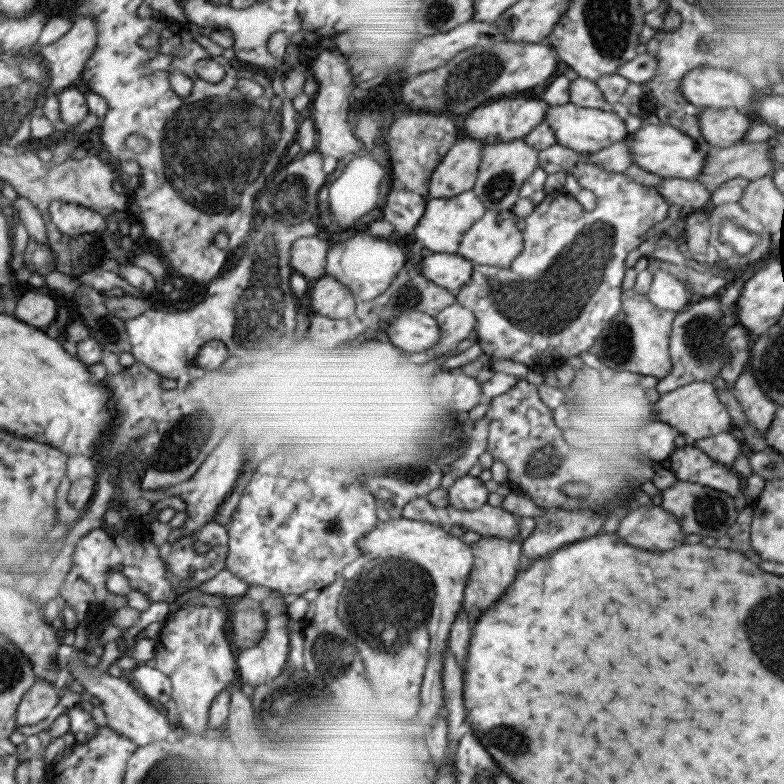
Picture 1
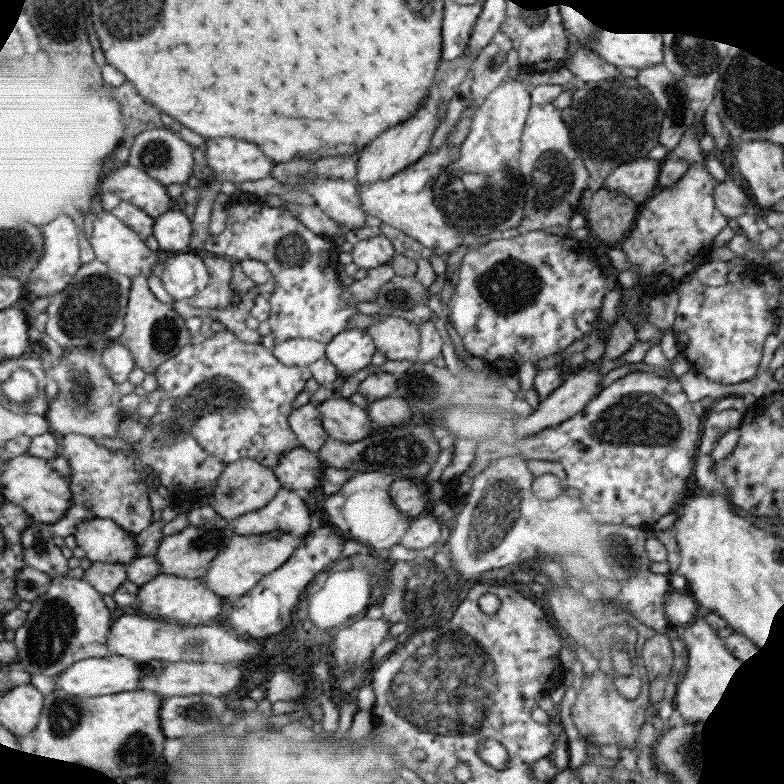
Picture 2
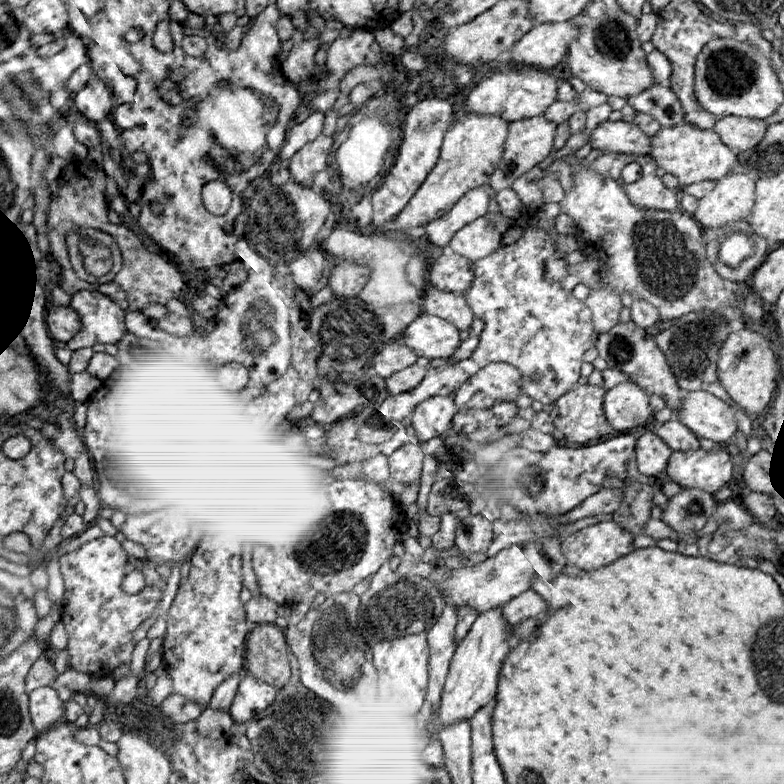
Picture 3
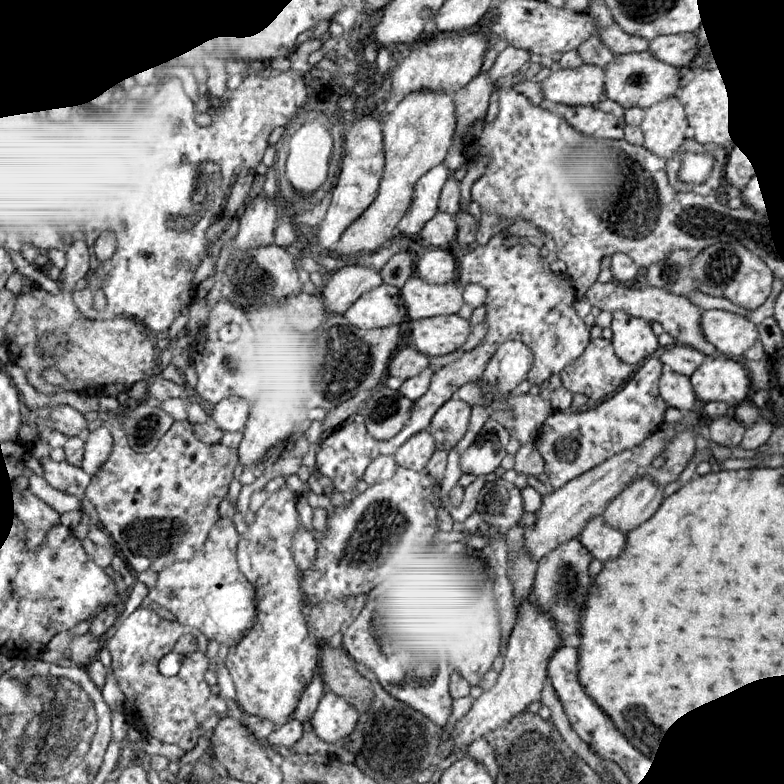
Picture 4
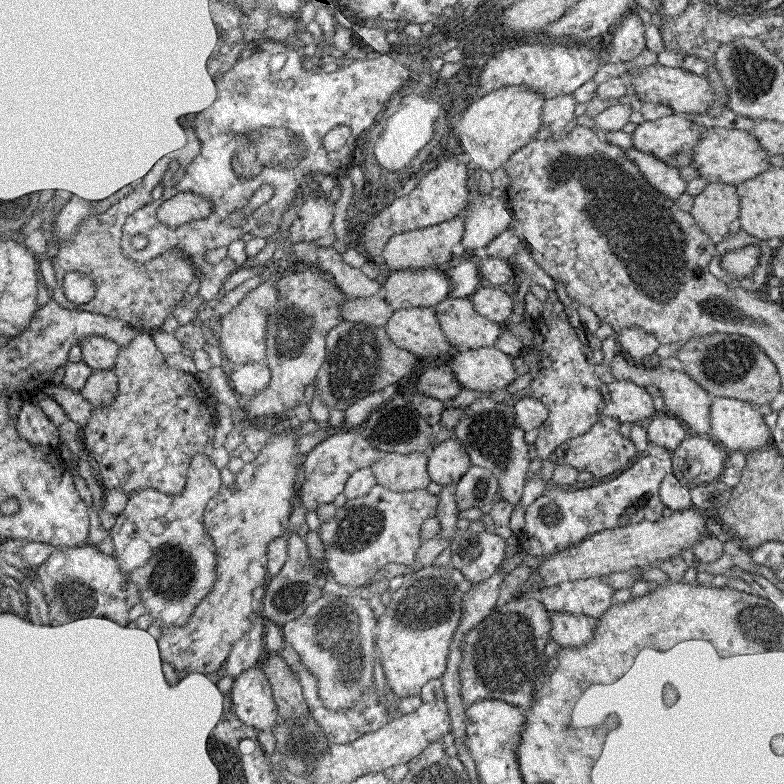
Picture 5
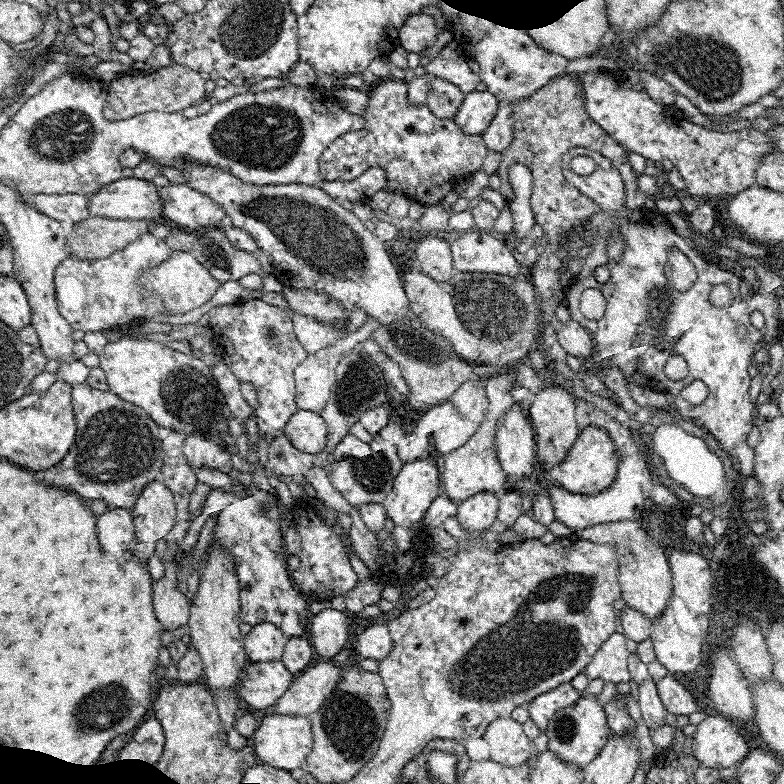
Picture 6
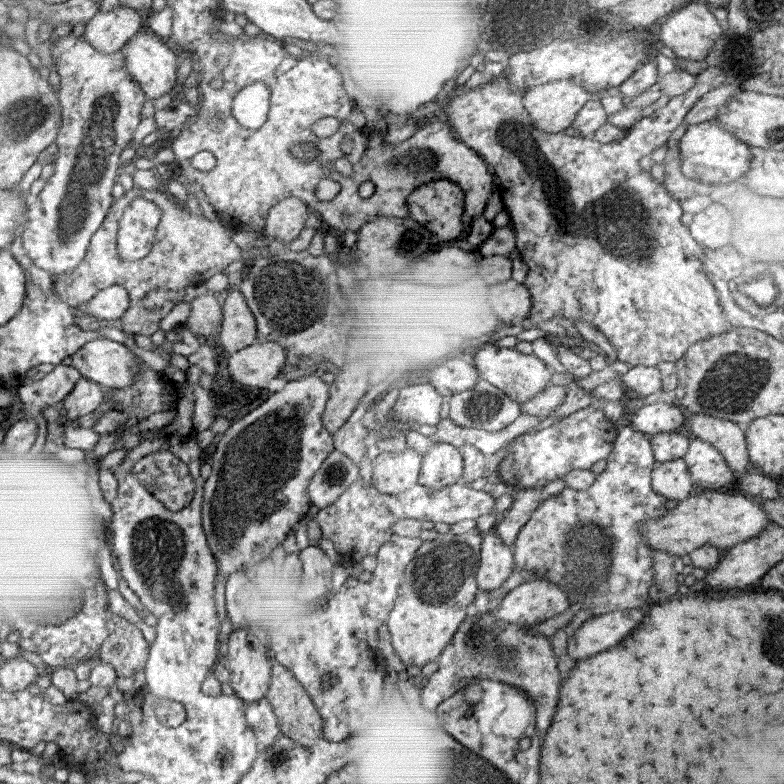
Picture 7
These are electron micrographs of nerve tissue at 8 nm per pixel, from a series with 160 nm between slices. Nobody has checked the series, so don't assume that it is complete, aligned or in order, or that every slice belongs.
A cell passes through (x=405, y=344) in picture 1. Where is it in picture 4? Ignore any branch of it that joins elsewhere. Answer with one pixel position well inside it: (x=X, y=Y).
(x=431, y=337)

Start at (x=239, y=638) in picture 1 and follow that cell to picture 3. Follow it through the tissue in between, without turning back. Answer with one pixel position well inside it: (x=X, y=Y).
(x=269, y=660)

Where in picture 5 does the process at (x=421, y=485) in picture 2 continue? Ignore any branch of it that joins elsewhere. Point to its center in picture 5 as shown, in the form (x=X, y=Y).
(x=406, y=290)

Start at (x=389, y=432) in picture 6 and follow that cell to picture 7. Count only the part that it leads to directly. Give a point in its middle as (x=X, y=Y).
(x=459, y=375)

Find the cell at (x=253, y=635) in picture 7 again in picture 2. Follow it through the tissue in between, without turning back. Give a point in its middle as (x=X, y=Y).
(x=636, y=178)

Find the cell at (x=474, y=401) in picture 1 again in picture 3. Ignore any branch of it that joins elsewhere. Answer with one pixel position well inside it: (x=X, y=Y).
(x=433, y=417)

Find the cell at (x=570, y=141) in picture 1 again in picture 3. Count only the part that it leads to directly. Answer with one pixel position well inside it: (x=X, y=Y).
(x=616, y=137)

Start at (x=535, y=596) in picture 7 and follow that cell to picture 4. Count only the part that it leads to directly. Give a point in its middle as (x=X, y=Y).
(x=642, y=499)

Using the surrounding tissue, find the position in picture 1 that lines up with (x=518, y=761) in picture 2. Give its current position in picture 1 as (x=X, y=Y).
(x=130, y=110)

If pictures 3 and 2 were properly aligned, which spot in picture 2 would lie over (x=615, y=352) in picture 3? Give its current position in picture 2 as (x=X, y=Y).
(x=167, y=329)

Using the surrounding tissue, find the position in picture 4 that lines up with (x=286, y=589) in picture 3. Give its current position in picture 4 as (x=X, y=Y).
(x=337, y=603)

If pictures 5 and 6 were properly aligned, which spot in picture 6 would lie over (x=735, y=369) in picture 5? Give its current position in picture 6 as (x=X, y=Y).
(x=345, y=736)

